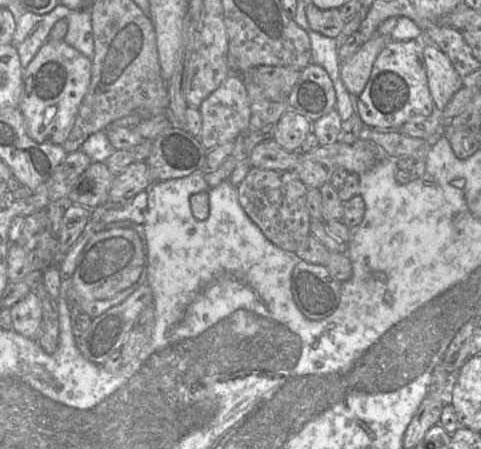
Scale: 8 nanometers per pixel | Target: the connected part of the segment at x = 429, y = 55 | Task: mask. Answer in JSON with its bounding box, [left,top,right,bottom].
[423,43,463,111]

